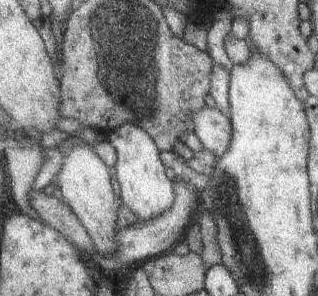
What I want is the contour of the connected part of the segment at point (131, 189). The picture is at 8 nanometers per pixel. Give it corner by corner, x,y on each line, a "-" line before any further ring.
125,122
106,135
117,150
116,175
120,185
122,203
132,209
138,221
147,221
169,211
174,206
176,187
165,175
165,166
161,161
161,150
151,134
135,122

